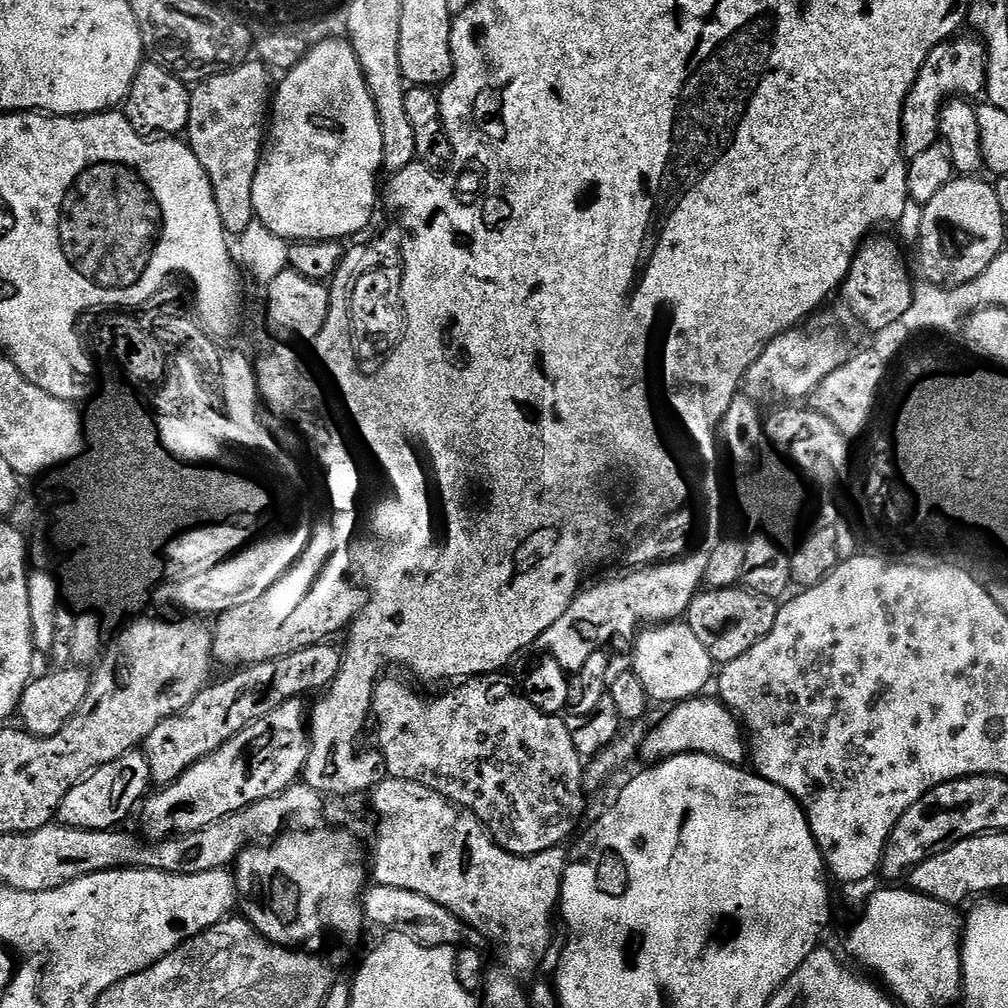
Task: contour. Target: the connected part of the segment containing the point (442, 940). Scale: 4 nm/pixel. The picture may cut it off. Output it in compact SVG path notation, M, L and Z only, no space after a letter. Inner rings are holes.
M376 884L363 893L362 907L369 925L377 924L388 932L400 932L404 936L414 938L419 944L460 946L467 941L464 939L470 936L468 925L459 920L450 910L446 910L446 906L438 906L438 902L422 894L414 894L414 890L402 890Z

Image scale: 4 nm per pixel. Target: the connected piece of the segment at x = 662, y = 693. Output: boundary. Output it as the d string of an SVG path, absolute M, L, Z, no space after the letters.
M660 622L655 626L645 627L641 632L635 637L636 653L632 656L630 668L653 701L661 700L662 703L668 704L664 706L672 706L681 700L699 697L703 693L700 691L711 680L713 683L713 658L708 648L702 646L698 634L690 630L688 623Z

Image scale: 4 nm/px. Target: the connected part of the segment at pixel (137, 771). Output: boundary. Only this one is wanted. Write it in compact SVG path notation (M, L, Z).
M140 750L128 752L122 758L118 758L114 762L108 762L106 766L94 770L80 784L74 785L70 794L66 794L66 798L60 804L59 823L66 828L81 828L87 832L106 832L115 829L131 814L132 807L136 803L137 807L149 795L151 784L152 775L150 774L148 757Z

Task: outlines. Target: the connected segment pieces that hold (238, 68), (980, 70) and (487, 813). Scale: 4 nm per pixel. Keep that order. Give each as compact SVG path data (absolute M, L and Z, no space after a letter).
M237 63L235 66L199 81L191 89L190 118L186 129L186 142L194 150L198 162L206 170L212 183L214 198L218 202L218 214L222 214L222 226L229 237L239 238L257 219L254 210L254 174L260 165L260 157L266 139L266 125L270 120L270 105L274 99L274 80L268 77L269 69L263 63Z
M957 35L939 44L926 58L916 84L904 103L904 155L911 158L930 150L940 139L940 111L950 98L963 94L968 98L983 97L988 82L986 48L975 35Z
M485 674L482 676L470 676L461 679L449 692L436 696L433 700L423 700L412 688L407 688L400 680L384 680L376 689L370 692L370 708L372 704L372 716L376 719L376 740L380 743L379 755L382 757L382 768L393 780L413 780L438 794L442 794L447 800L452 801L457 808L472 813L481 824L484 825L489 836L496 841L499 848L505 848L515 856L533 856L550 848L559 848L565 842L564 839L576 828L576 819L584 812L584 792L582 785L586 780L586 764L579 750L572 741L573 729L564 725L559 715L543 713L527 701L517 689L511 688L504 680L499 680L499 675Z

